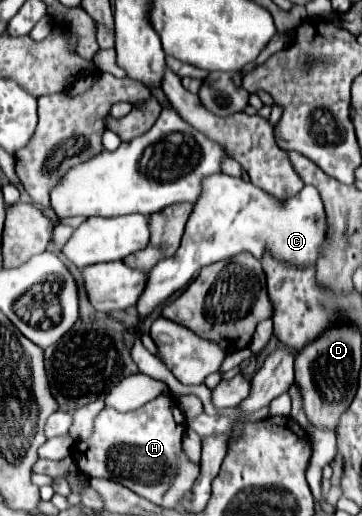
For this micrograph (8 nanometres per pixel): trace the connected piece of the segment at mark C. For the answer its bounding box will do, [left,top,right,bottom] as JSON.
[137,173,327,317]

